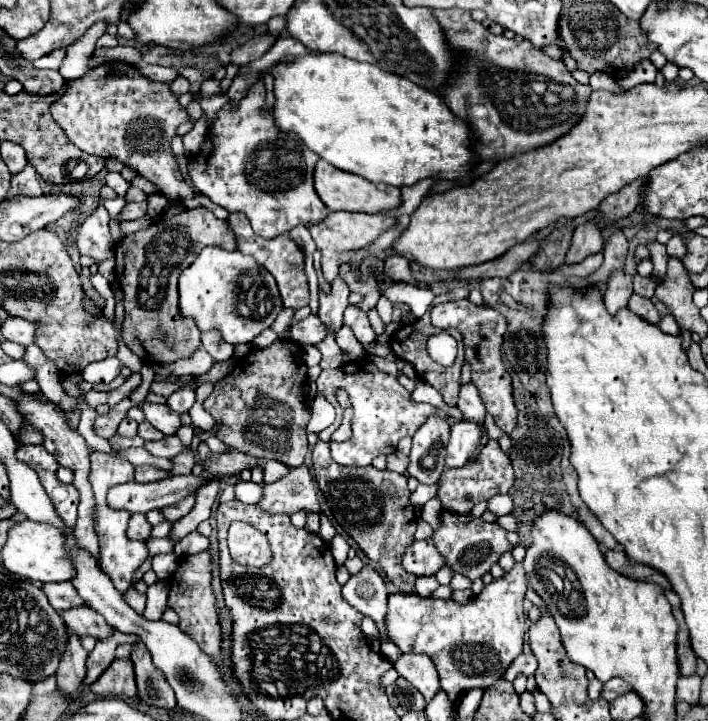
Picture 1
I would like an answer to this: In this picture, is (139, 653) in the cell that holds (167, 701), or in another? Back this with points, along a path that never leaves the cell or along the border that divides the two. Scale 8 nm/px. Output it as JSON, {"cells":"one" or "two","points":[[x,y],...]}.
{"cells":"one","points":[[154,677]]}

